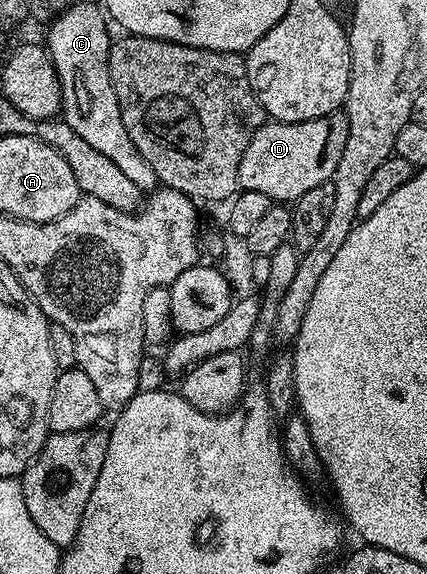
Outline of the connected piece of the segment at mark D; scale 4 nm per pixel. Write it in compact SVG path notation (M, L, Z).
M342 111L311 121L267 120L252 135L248 147L244 147L238 172L238 188L260 191L260 195L268 195L274 203L293 203L300 195L304 195L304 191L312 191L312 187L320 187L333 178L336 163L340 163L340 155L344 155L344 143L348 143L348 119Z

